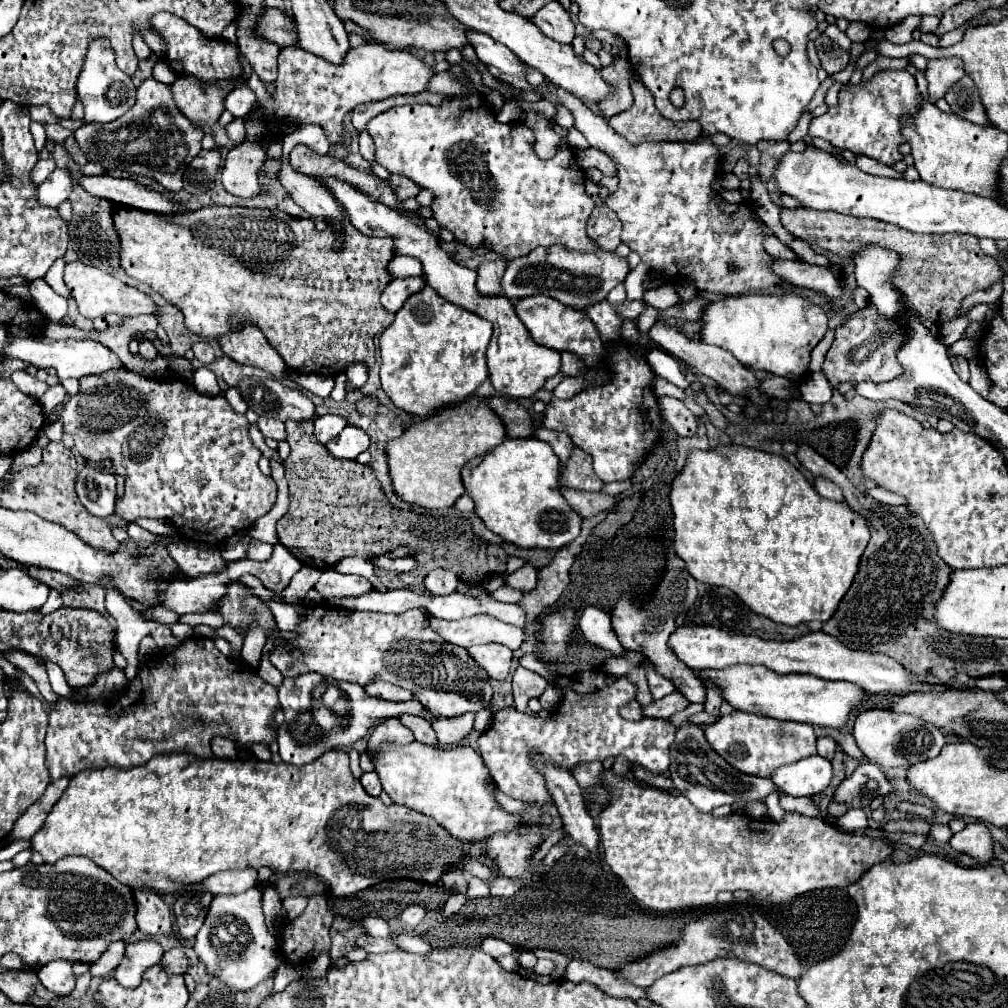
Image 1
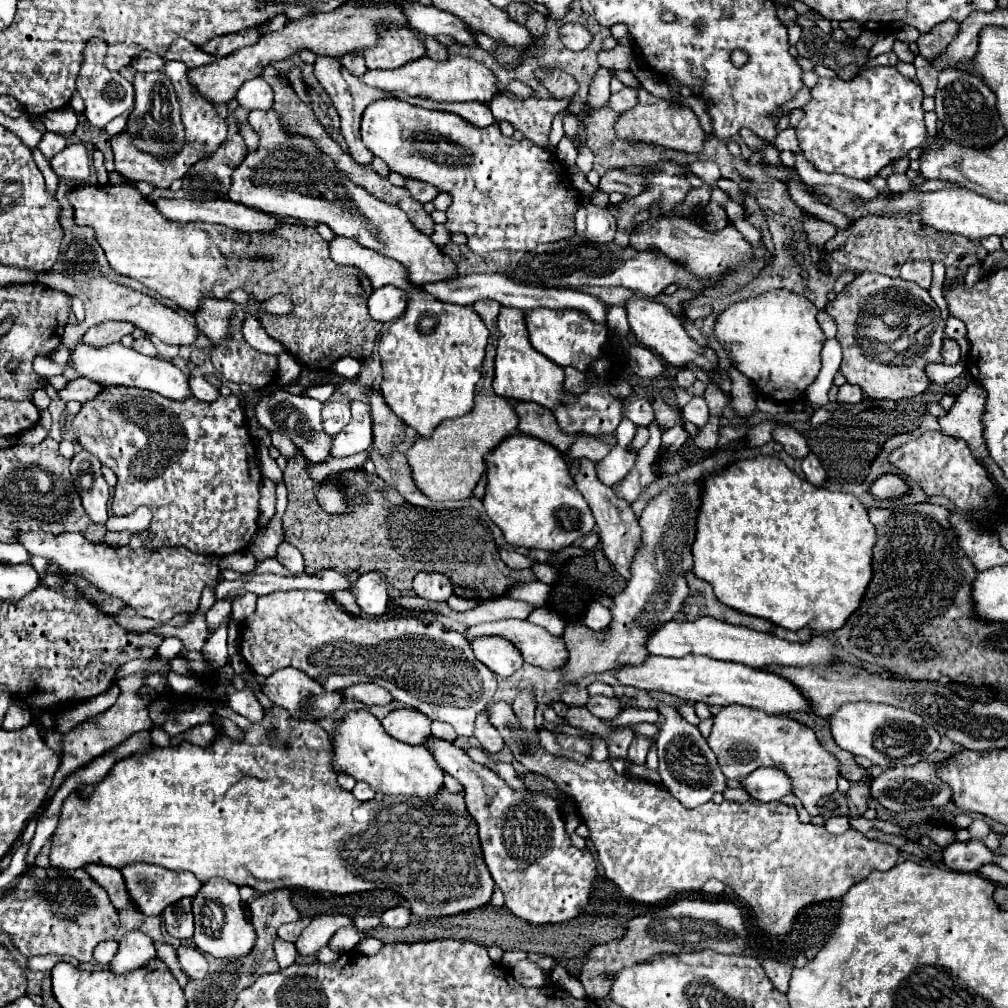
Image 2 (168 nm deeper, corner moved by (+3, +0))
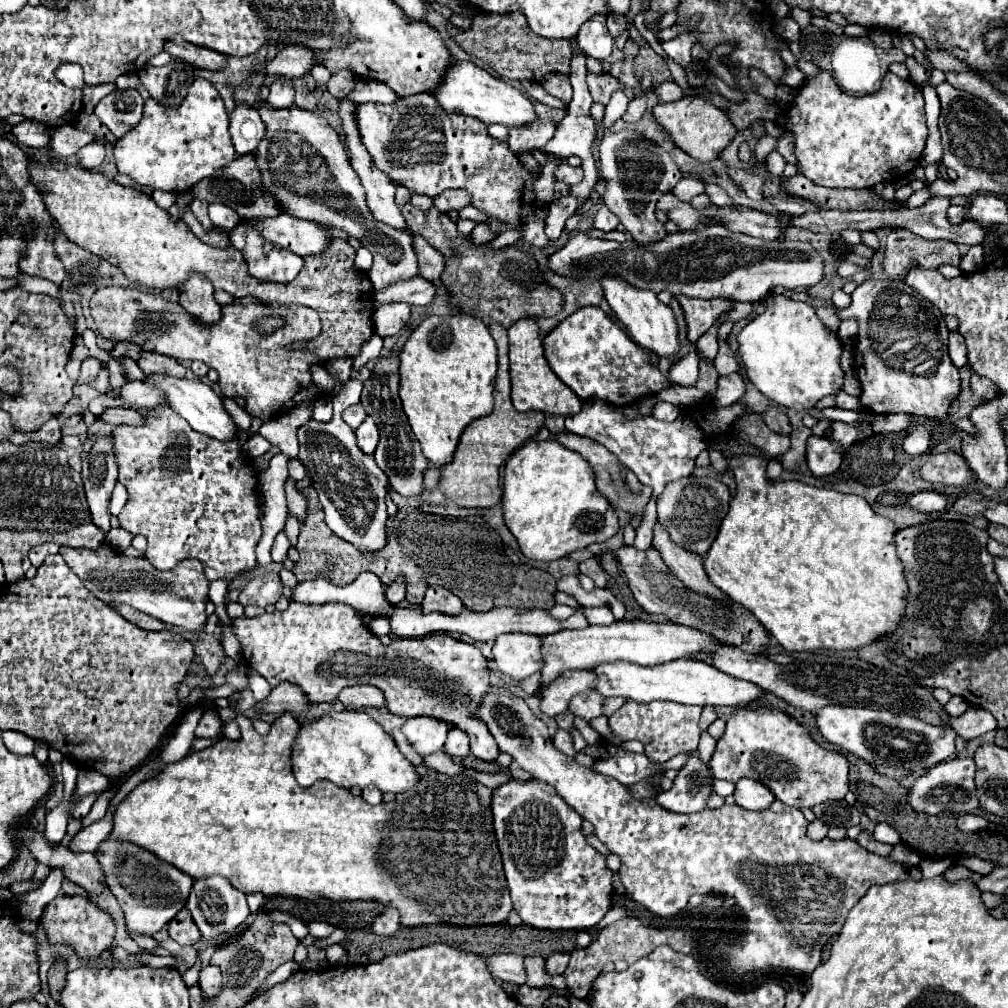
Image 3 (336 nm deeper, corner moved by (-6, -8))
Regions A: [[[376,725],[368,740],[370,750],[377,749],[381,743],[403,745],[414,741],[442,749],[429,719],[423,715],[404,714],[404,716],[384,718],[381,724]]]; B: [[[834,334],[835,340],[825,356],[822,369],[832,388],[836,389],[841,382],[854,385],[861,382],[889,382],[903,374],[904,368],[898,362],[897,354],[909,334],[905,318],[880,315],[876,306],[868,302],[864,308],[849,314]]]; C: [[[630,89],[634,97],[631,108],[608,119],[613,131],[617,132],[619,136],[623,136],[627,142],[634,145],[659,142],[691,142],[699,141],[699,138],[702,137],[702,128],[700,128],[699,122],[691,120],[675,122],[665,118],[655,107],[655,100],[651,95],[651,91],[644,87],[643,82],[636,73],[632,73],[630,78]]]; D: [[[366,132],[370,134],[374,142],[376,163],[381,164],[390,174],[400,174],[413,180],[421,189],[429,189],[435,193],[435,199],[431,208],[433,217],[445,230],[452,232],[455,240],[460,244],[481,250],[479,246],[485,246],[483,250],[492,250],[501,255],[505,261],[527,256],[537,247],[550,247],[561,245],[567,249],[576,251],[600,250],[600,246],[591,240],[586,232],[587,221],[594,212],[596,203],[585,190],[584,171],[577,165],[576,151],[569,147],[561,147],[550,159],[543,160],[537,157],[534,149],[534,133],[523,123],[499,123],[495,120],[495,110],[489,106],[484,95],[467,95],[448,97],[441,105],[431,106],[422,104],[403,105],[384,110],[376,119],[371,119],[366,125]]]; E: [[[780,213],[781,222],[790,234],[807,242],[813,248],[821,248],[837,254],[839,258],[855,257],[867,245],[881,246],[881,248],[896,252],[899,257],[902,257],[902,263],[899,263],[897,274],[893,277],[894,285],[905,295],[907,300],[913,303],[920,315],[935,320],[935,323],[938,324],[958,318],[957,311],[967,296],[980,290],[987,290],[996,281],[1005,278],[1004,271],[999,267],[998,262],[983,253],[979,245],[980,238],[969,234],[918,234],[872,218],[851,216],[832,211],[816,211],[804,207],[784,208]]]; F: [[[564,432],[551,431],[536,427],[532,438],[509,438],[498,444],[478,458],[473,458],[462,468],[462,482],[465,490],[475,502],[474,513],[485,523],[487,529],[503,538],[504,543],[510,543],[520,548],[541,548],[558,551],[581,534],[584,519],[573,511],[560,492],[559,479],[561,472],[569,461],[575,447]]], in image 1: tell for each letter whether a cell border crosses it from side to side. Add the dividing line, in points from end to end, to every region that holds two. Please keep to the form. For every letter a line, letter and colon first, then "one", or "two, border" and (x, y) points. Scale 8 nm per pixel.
A: two, border (398, 717), (408, 729), (415, 740)
B: one
C: one
D: one
E: one
F: two, border (534, 437), (536, 436), (549, 444), (559, 458), (559, 469), (561, 471)

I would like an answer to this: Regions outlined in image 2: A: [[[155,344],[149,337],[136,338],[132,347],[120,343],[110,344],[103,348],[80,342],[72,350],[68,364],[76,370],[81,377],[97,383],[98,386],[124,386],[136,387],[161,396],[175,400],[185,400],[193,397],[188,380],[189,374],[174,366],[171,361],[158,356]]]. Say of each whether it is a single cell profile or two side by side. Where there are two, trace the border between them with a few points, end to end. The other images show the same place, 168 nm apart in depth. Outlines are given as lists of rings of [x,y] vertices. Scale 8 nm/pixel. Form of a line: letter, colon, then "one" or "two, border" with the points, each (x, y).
A: two, border (131, 347), (146, 355), (157, 356)

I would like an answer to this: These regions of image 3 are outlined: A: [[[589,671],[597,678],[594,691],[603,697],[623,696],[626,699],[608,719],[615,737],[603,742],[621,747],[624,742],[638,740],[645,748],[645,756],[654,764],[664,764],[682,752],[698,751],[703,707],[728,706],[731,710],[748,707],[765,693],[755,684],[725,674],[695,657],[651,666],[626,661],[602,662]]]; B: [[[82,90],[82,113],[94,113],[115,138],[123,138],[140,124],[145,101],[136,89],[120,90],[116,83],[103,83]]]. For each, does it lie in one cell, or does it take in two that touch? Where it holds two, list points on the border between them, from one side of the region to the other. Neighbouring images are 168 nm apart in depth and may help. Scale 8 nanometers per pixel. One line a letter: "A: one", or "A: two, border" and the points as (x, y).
A: two, border (626, 699), (633, 699), (638, 703), (662, 699), (685, 704), (696, 704), (702, 707)
B: two, border (117, 90), (110, 91), (105, 95), (94, 106), (93, 112)

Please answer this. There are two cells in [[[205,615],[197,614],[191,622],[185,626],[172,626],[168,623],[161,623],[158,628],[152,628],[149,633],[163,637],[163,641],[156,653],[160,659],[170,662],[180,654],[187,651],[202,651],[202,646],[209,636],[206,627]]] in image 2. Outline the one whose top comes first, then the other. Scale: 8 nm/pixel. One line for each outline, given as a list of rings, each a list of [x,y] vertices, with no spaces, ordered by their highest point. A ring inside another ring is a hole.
[[[197,614],[191,622],[186,623],[185,626],[172,626],[168,623],[161,623],[158,628],[152,628],[149,633],[158,637],[176,637],[182,640],[184,644],[184,652],[187,651],[202,651],[202,646],[209,636],[206,627],[205,615]]]
[[[174,637],[163,638],[160,646],[158,647],[158,652],[156,653],[160,659],[170,662],[172,659],[176,659],[180,654],[184,652],[184,644],[182,640]]]

